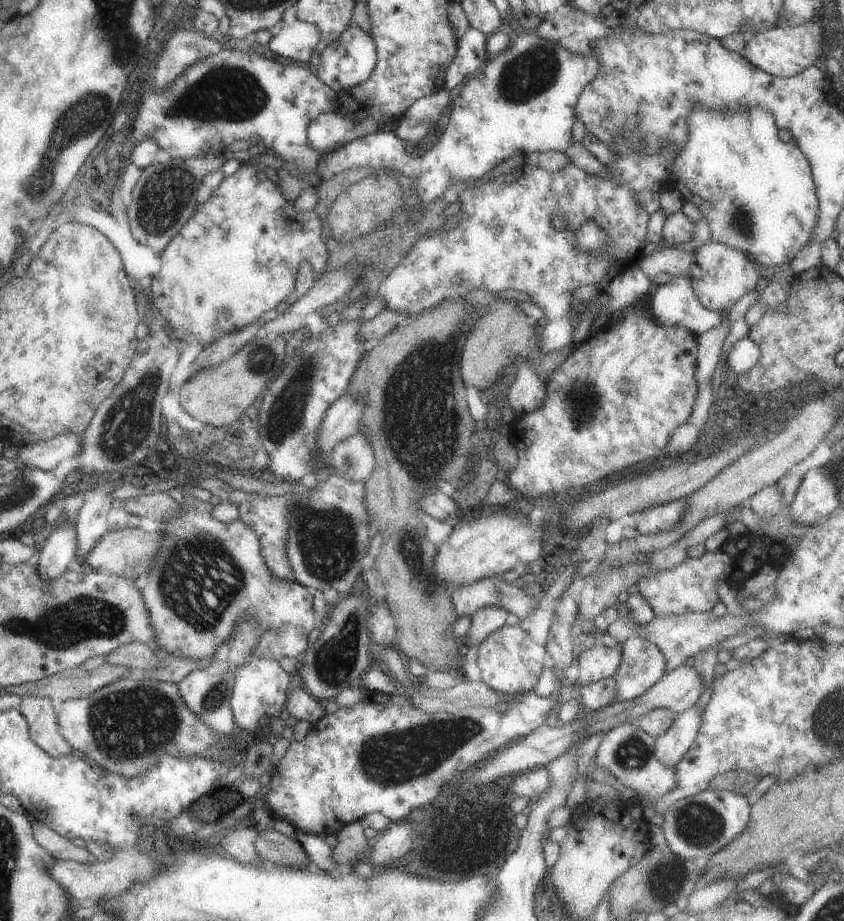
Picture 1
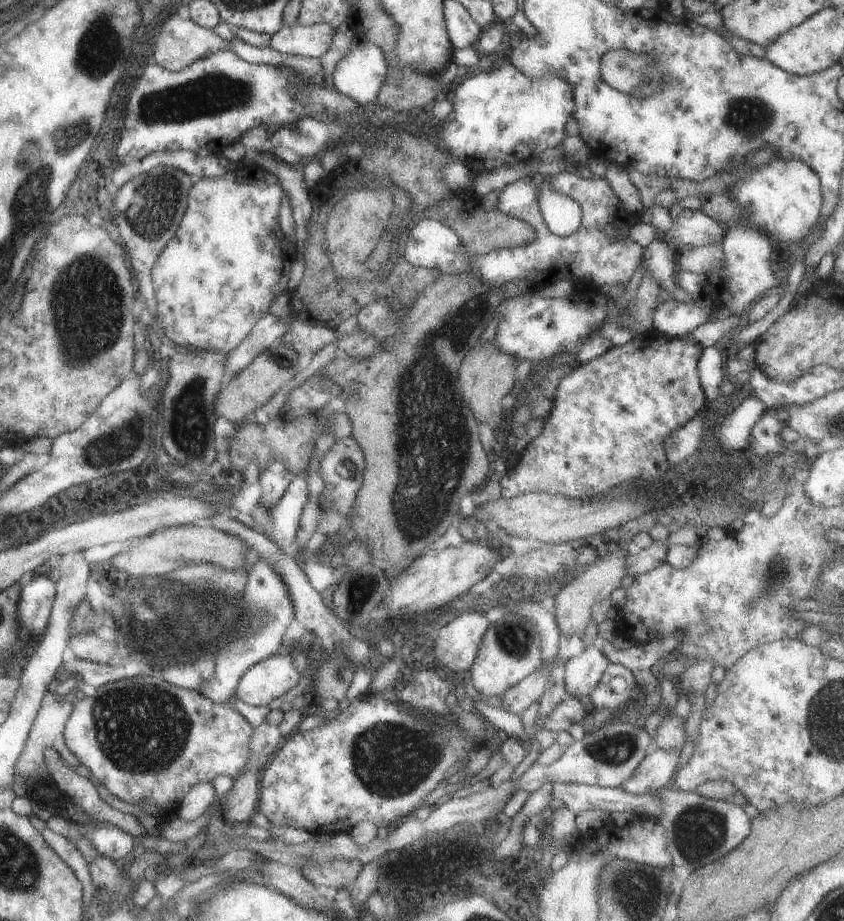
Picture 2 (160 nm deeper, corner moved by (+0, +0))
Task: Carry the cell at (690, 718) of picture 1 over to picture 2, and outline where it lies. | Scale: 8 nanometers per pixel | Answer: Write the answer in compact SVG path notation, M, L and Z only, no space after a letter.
M649 749L643 760L639 761L628 779L618 786L623 792L630 795L653 793L669 784L677 764L677 751L663 749Z

